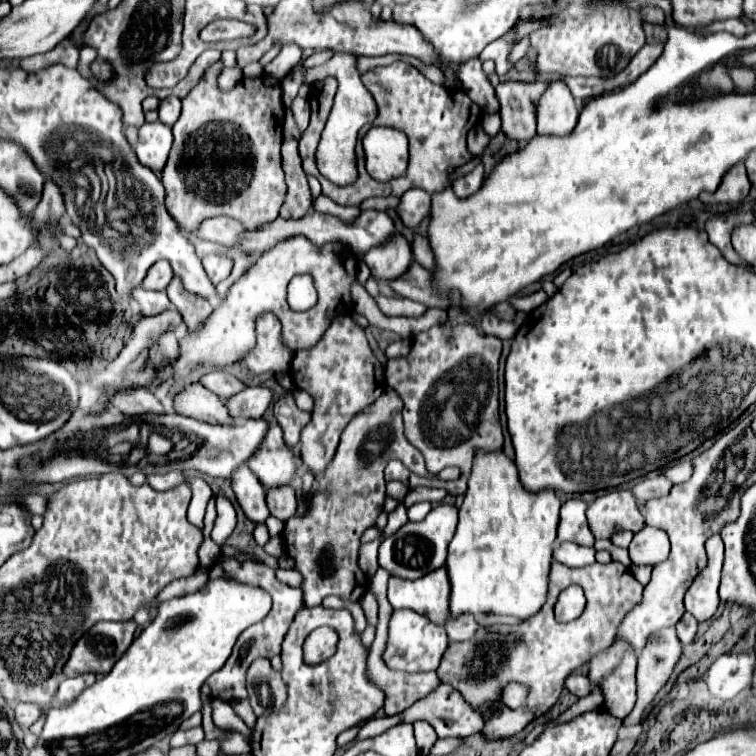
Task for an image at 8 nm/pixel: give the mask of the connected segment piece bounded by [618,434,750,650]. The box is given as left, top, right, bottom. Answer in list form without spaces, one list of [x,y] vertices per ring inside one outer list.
[[[722,436],[718,442],[714,442],[712,448],[704,450],[702,454],[694,456],[692,458],[692,478],[684,484],[678,484],[678,486],[672,486],[670,494],[668,496],[662,496],[662,498],[654,498],[646,504],[646,512],[644,512],[644,518],[646,518],[646,524],[648,526],[656,526],[660,530],[664,530],[670,538],[670,544],[672,544],[672,550],[670,550],[670,556],[666,562],[662,562],[660,566],[656,566],[652,570],[652,580],[650,584],[644,588],[644,596],[642,600],[626,614],[626,618],[622,620],[622,624],[618,626],[618,636],[626,638],[636,650],[640,650],[646,640],[662,630],[662,628],[670,628],[674,626],[682,614],[684,614],[684,594],[688,590],[688,586],[692,584],[692,580],[706,568],[708,560],[706,560],[706,540],[712,536],[712,534],[718,534],[726,524],[734,522],[738,516],[740,516],[740,498],[744,494],[744,490],[750,486],[748,482],[734,490],[726,508],[722,508],[720,512],[716,514],[710,514],[710,518],[706,518],[704,514],[698,512],[698,496],[702,494],[702,488],[706,486],[712,470],[714,470],[714,462],[718,464],[722,454],[732,446],[734,440],[726,436]]]

